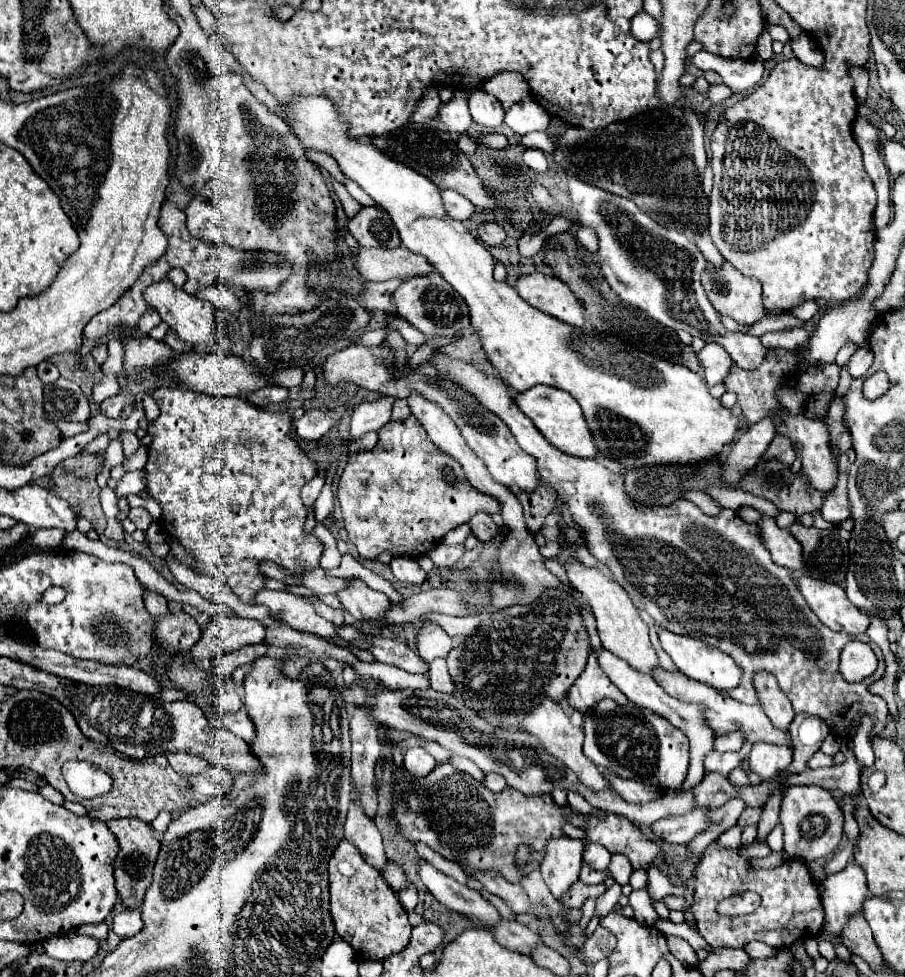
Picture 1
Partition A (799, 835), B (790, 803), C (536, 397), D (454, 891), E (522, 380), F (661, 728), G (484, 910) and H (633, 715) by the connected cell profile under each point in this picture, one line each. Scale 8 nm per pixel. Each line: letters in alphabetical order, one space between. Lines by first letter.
A B
C
D G
E
F H

